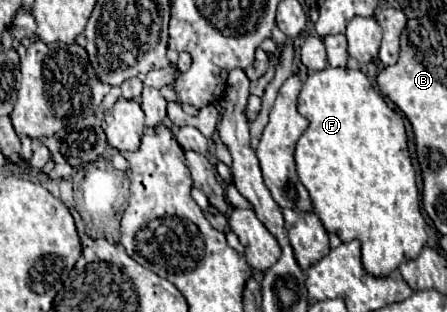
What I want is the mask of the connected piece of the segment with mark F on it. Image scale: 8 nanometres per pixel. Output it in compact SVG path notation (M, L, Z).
M327 67L309 73L297 99L297 111L309 121L309 127L297 141L295 163L299 181L309 191L313 209L327 233L337 233L343 241L361 241L363 269L373 277L387 277L401 263L415 259L427 241L425 219L419 211L419 189L409 155L409 143L403 119L387 107L383 95L369 83L361 71L347 67Z

